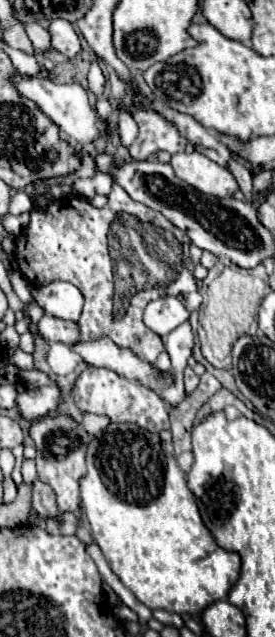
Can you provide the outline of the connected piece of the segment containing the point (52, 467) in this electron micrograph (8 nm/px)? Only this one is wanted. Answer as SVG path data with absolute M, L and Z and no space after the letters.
M51 415L45 419L33 421L29 435L37 447L37 457L35 457L37 475L43 483L47 483L53 489L57 497L59 515L55 517L55 521L61 527L63 513L75 511L79 503L79 479L85 475L85 447L89 443L89 435L83 431L79 423L75 423L69 417L61 417L61 415Z

